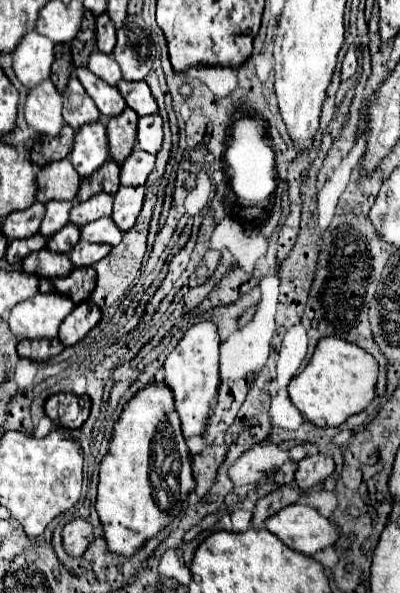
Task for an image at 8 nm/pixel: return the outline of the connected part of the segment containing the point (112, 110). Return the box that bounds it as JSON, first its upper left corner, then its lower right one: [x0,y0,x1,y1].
[75,67,125,117]

